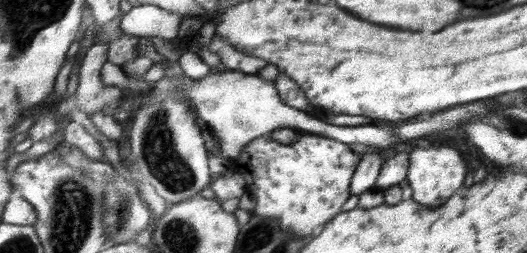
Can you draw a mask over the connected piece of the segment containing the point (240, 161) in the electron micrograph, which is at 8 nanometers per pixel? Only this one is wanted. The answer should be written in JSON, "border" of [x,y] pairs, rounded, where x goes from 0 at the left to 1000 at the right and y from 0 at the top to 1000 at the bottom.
{"border":[[[581,526],[554,569],[535,577],[516,545],[505,553],[499,534],[474,553],[459,585],[459,601],[444,632],[436,632],[433,660],[463,700],[467,755],[486,791],[486,830],[478,846],[531,862],[535,909],[554,917],[562,933],[592,933],[592,925],[600,933],[626,862],[649,838],[649,810],[666,775],[664,723],[683,632],[687,613],[668,593],[664,573],[615,534]]]}

